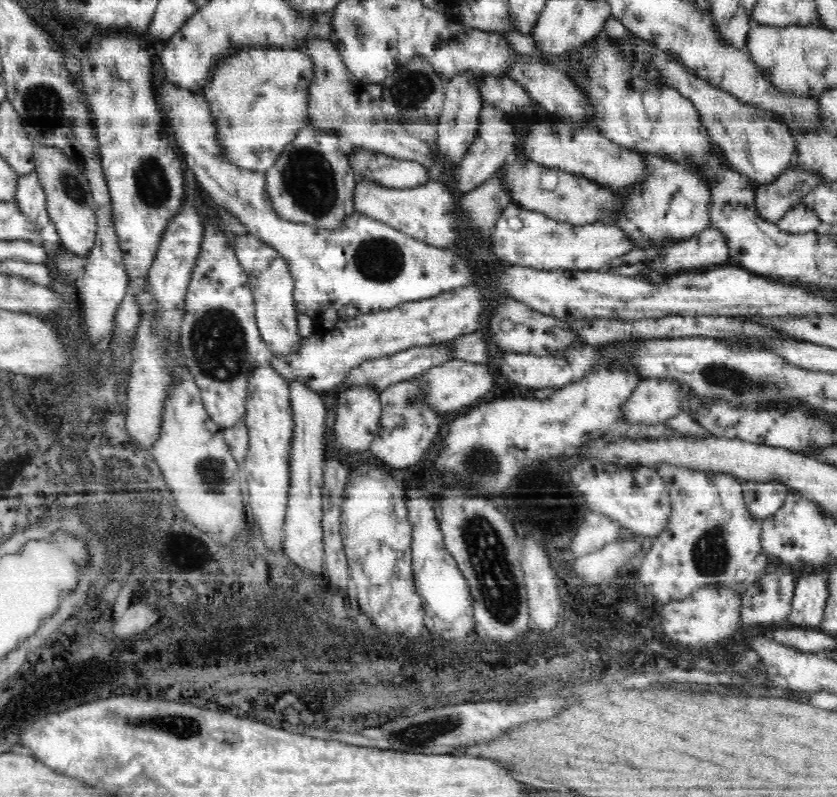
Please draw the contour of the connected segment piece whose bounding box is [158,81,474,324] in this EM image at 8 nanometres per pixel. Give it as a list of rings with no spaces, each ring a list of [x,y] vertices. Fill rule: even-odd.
[[[166,81],[160,88],[158,101],[164,112],[166,123],[172,128],[176,144],[186,160],[187,167],[194,172],[198,183],[212,200],[234,213],[253,234],[264,244],[271,246],[288,263],[294,279],[293,299],[298,313],[309,316],[317,324],[353,319],[358,315],[369,315],[385,311],[399,304],[432,298],[454,289],[472,284],[474,274],[462,253],[452,249],[438,248],[416,240],[401,230],[369,216],[352,213],[337,229],[323,229],[316,226],[290,223],[280,219],[271,208],[266,193],[266,176],[262,172],[248,172],[228,162],[219,147],[218,127],[212,117],[210,105],[199,91],[176,87]]]

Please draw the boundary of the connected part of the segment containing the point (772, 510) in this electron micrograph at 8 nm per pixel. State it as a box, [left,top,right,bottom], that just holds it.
[741,483,790,523]

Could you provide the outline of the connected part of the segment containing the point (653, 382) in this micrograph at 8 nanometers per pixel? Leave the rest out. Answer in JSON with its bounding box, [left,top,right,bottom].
[621,379,692,427]

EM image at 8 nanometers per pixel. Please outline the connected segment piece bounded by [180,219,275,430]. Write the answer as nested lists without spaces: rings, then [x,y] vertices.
[[[210,219],[204,223],[204,232],[204,249],[200,252],[197,266],[194,267],[192,283],[189,285],[185,300],[186,312],[181,324],[180,350],[185,357],[185,365],[199,388],[206,414],[212,423],[225,430],[241,422],[242,416],[246,414],[250,376],[258,367],[270,363],[275,356],[270,350],[270,345],[262,340],[256,322],[254,295],[235,249],[230,248],[229,240],[226,240],[226,236],[218,230],[218,225],[212,223]]]

